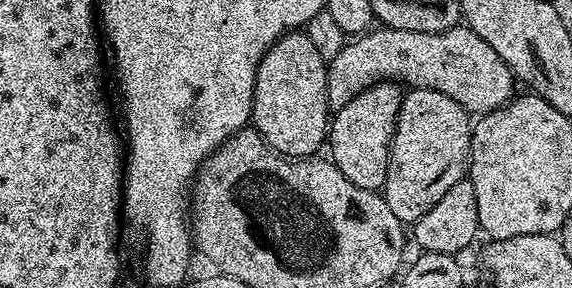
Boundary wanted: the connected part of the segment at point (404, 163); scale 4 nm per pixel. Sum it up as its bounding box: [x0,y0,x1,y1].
[384,89,471,223]

